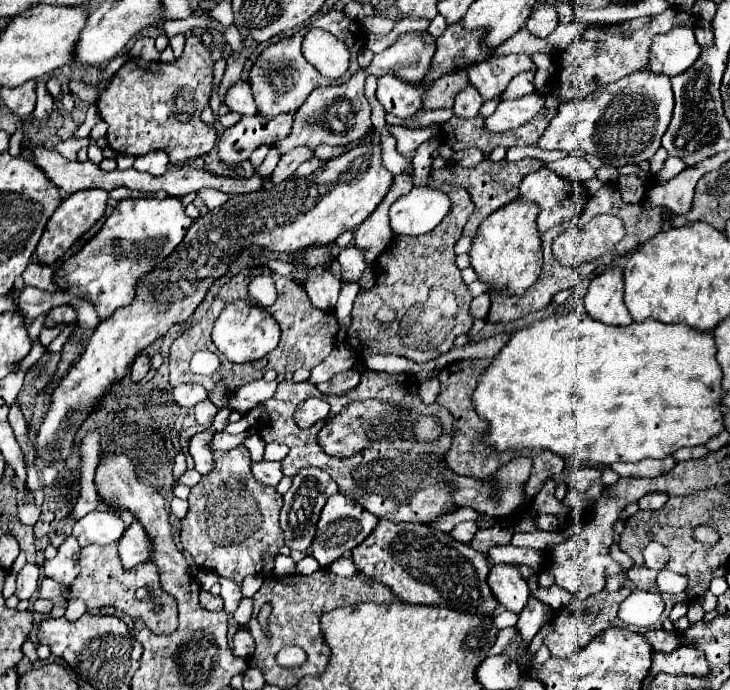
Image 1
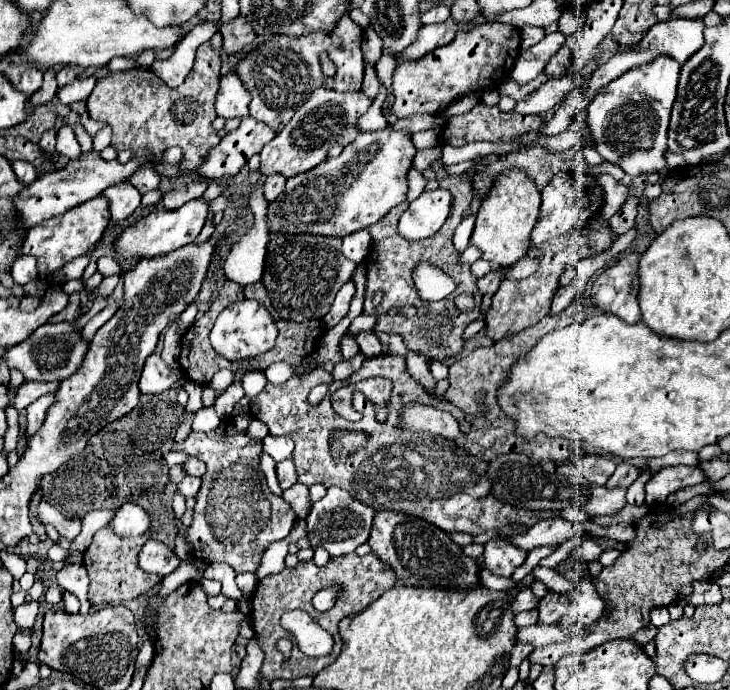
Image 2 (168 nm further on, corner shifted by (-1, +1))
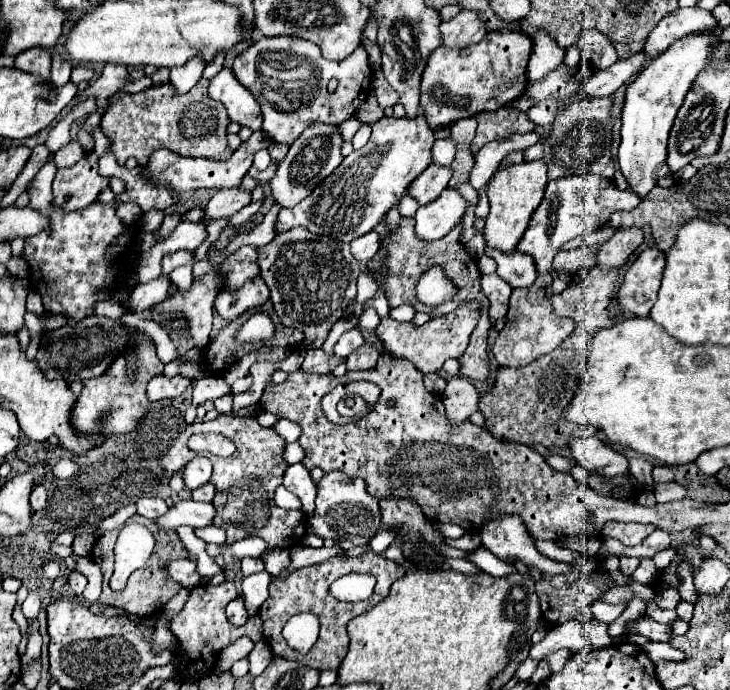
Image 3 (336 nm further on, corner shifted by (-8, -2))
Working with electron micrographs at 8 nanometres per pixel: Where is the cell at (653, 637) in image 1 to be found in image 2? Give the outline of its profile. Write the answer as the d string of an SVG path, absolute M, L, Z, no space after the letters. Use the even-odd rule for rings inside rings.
M649 624L649 626L641 628L641 630L637 630L635 634L631 634L631 640L635 640L641 646L645 646L645 644L649 644L649 642L655 640L655 634L657 634L657 628Z

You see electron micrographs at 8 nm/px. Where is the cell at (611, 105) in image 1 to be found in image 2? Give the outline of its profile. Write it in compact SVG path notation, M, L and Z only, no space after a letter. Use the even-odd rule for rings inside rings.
M655 58L641 68L633 68L609 82L589 104L589 130L599 154L621 166L629 176L643 176L649 172L667 174L667 126L681 66L669 58Z

